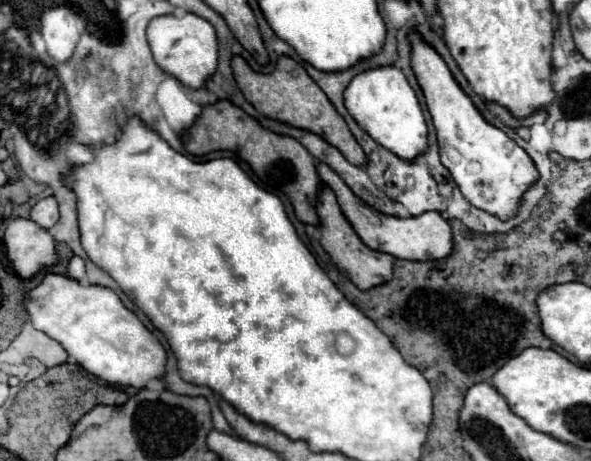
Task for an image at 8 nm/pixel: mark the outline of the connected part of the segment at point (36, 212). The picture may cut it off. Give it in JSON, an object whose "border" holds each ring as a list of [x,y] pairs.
{"border":[[[53,197],[41,199],[33,209],[31,209],[31,219],[43,227],[43,229],[51,229],[57,221],[59,221],[59,209],[57,209],[57,201]]]}

